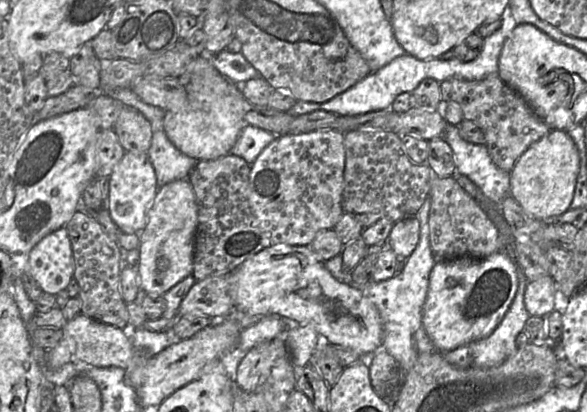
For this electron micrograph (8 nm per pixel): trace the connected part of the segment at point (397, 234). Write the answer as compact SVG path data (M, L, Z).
M415 216L406 217L394 223L386 245L396 256L408 258L419 241L420 223Z

